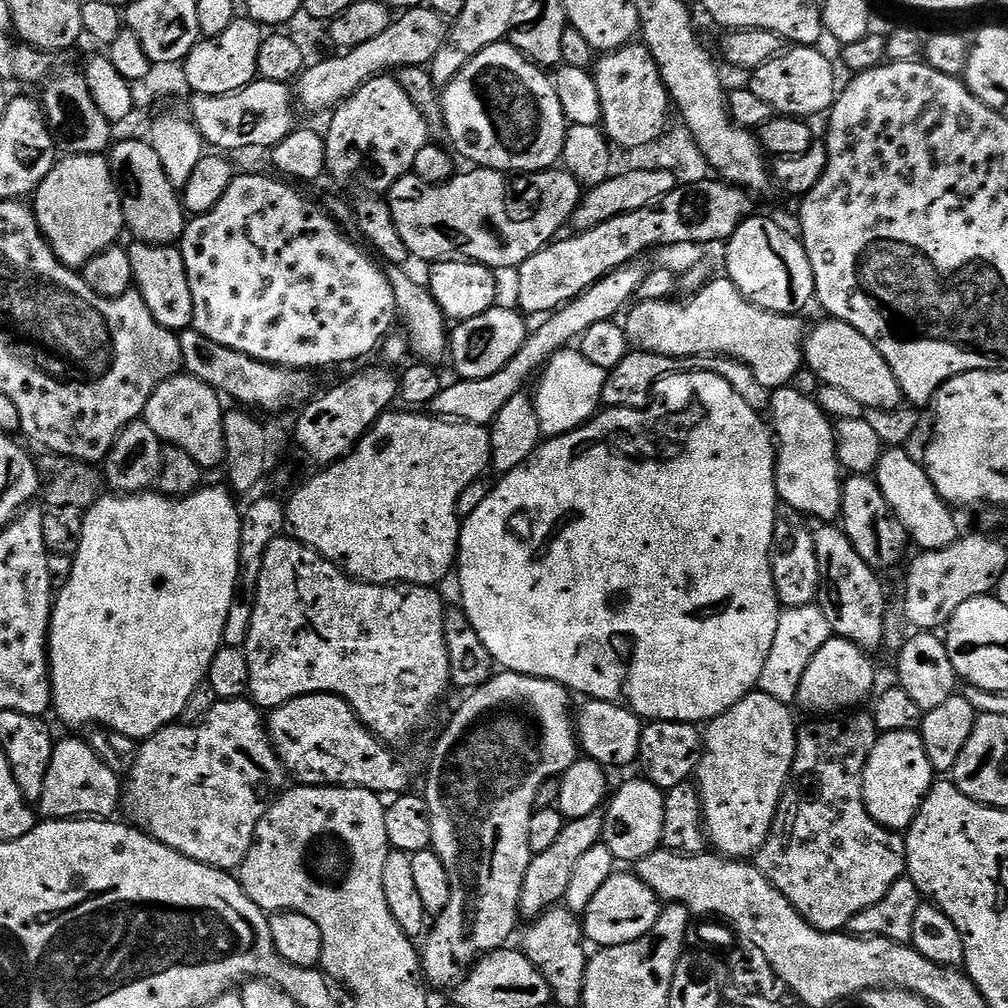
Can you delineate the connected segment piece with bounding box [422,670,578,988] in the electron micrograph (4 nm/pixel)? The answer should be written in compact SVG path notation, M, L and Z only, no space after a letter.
M507 670L493 675L481 688L469 691L468 696L460 704L460 709L452 716L452 721L444 728L444 733L440 736L440 741L436 744L436 749L432 752L432 765L428 768L428 785L422 789L422 795L428 802L430 810L430 826L432 830L431 851L442 858L442 866L446 866L446 874L450 874L450 902L446 902L446 910L442 910L440 916L435 917L436 924L427 933L428 941L422 944L422 963L424 965L424 975L429 985L437 984L444 988L455 986L462 979L462 972L456 969L456 964L471 966L482 956L495 952L507 945L512 936L512 931L516 928L516 920L521 919L520 915L520 895L522 894L522 882L526 878L526 870L530 866L533 853L530 850L530 818L536 808L536 795L542 786L542 782L563 776L566 770L570 770L572 763L578 758L578 724L574 719L574 708L572 712L572 700L567 688L563 688L558 682L553 680L539 680L533 676L523 676L517 672Z

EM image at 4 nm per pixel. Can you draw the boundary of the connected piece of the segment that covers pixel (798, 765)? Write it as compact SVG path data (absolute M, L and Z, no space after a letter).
M856 710L851 714L836 714L831 718L816 718L813 719L816 720L813 724L808 724L805 728L803 725L797 731L796 757L792 763L792 773L788 775L788 784L784 787L784 793L780 799L780 805L776 811L770 834L754 857L756 869L794 905L800 917L803 920L810 921L815 928L823 932L839 932L847 929L850 918L854 918L854 914L862 914L862 910L874 906L874 902L879 902L882 899L882 894L886 894L886 890L890 890L893 882L905 875L908 866L908 855L904 845L905 837L899 831L883 828L866 810L866 802L864 801L864 767L870 758L870 750L874 750L878 733L874 718L867 711L860 711L864 710Z

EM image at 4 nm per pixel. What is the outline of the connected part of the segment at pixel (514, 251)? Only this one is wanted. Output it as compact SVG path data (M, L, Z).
M476 166L468 171L472 172L460 172L440 184L427 184L416 175L409 174L388 189L386 199L390 214L394 214L394 226L398 226L402 242L406 242L409 253L415 259L417 256L420 260L435 262L459 258L475 260L477 264L484 264L493 270L516 270L522 262L526 262L526 258L538 254L538 250L552 243L565 231L564 224L566 228L580 204L582 185L565 170L505 174L495 172L492 168Z

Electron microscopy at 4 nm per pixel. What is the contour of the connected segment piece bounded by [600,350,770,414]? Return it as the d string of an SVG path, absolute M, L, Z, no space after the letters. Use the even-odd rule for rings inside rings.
M632 350L626 358L622 358L622 362L618 362L618 366L614 366L607 373L600 398L609 408L639 408L648 403L650 393L660 379L691 372L718 374L718 378L726 378L726 382L730 382L730 386L734 386L734 390L738 390L738 394L746 398L746 402L755 412L764 414L769 411L770 390L762 386L762 382L758 382L750 366L729 356L663 356Z

